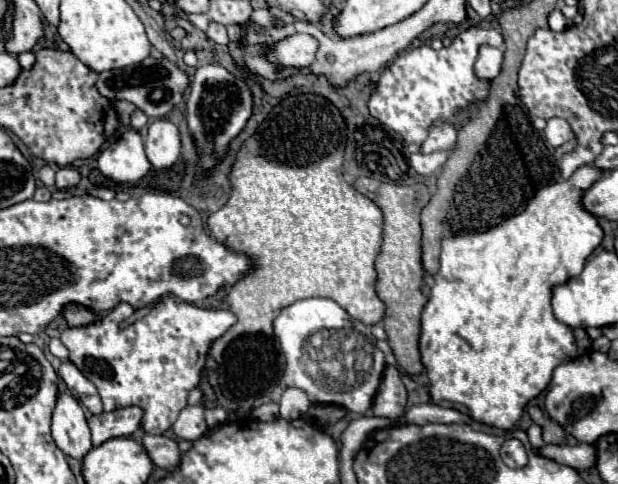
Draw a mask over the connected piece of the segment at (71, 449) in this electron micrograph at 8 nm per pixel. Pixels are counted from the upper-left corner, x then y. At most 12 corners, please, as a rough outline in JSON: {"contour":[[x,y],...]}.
{"contour":[[60,391],[52,437],[66,455],[82,459],[92,447],[78,399]]}

